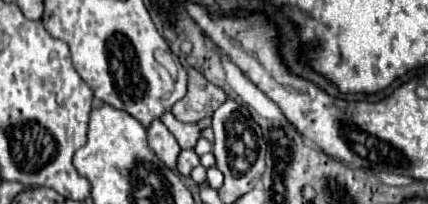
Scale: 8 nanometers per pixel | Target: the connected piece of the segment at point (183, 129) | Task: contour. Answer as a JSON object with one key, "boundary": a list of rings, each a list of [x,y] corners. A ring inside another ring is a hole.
{"boundary":[[[164,112],[160,120],[162,120],[162,122],[166,124],[166,128],[174,134],[174,138],[178,140],[178,144],[180,144],[182,148],[194,148],[194,146],[196,146],[196,140],[200,138],[200,130],[202,130],[204,126],[210,126],[210,120],[208,120],[208,118],[200,120],[198,124],[182,124],[182,122],[178,122],[170,112]]]}

